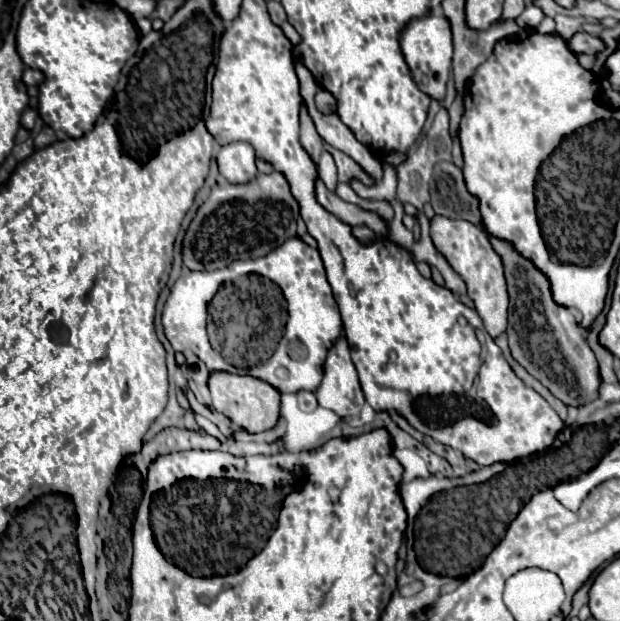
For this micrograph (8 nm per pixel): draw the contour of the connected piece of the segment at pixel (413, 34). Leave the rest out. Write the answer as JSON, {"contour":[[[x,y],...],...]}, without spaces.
{"contour":[[[420,17],[406,23],[406,27],[400,33],[400,49],[406,59],[406,65],[410,67],[410,73],[422,93],[426,93],[430,99],[442,101],[446,93],[448,83],[448,69],[452,63],[452,35],[450,35],[450,23],[442,17]]]}

